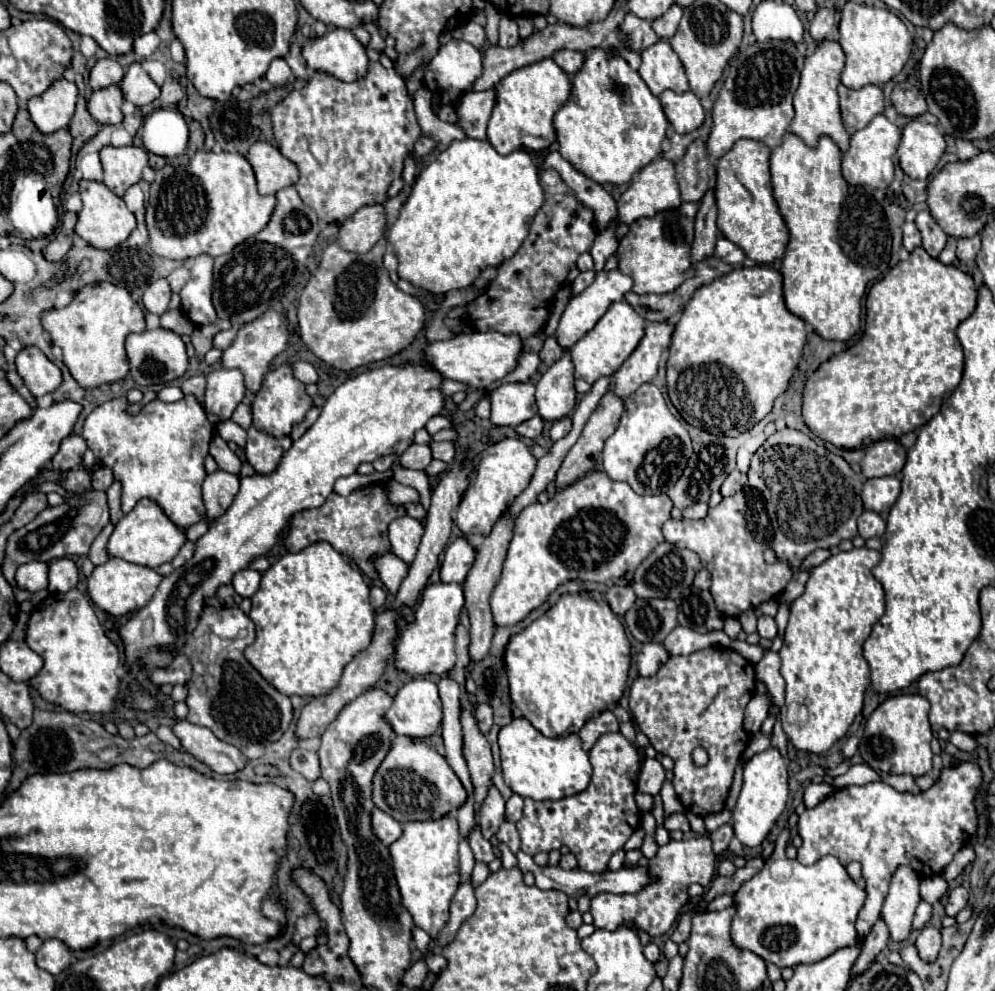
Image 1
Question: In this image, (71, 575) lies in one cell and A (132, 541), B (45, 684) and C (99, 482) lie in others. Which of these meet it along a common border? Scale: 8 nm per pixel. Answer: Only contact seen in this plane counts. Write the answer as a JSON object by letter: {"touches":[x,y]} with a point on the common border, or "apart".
{"A":"apart","B":{"touches":[61,592]},"C":"apart"}

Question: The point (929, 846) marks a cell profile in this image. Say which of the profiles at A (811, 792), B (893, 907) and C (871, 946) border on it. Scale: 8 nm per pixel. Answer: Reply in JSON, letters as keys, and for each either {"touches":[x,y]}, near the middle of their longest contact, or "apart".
{"A":{"touches":[822,799]},"B":{"touches":[890,882]},"C":{"touches":[871,927]}}

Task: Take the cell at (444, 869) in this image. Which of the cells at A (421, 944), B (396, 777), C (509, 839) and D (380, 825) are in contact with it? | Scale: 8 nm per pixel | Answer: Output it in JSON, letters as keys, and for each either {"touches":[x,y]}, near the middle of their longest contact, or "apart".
{"A":{"touches":[424,931]},"B":{"touches":[429,820]},"C":"apart","D":{"touches":[398,837]}}

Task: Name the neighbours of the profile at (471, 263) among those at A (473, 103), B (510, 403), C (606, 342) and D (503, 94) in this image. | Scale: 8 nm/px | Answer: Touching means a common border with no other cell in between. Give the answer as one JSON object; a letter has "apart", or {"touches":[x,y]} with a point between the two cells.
{"A":{"touches":[475,138]},"B":"apart","C":"apart","D":{"touches":[505,153]}}

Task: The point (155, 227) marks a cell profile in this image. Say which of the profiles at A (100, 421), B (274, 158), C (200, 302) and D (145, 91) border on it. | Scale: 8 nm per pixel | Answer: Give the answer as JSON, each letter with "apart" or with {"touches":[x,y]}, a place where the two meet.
{"A":"apart","B":{"touches":[256,181]},"C":{"touches":[201,254]},"D":"apart"}

